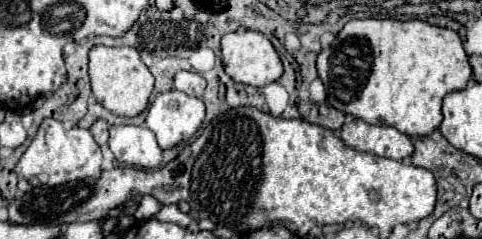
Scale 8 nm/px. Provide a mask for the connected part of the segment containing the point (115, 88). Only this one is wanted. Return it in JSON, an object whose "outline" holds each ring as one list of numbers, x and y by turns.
{"outline":[[96,45,90,49,88,75,92,83,92,95,96,101,112,111,114,115,136,117,148,107,148,99,154,87,154,77,150,69,140,61,140,55,132,47,104,47]]}

